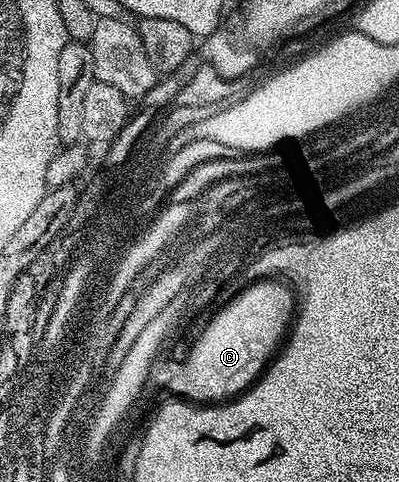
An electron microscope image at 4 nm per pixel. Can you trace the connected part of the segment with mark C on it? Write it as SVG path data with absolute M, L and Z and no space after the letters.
M257 280L233 299L225 300L219 306L221 309L202 325L206 330L206 351L200 351L200 377L186 377L179 396L192 403L224 403L243 393L264 372L277 352L280 329L290 322L289 308L292 304L293 290L283 280Z

